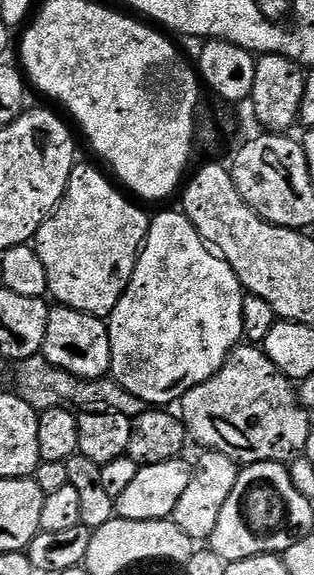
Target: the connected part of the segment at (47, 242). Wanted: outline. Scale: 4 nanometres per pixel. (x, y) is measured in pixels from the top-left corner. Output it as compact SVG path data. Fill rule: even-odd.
M79 161L72 168L72 176L68 180L68 188L62 201L32 239L34 251L44 264L44 272L48 272L49 293L52 298L54 294L53 301L103 320L109 319L120 296L132 280L132 272L138 263L142 245L146 243L151 219L151 215L145 214L137 201L127 197L109 177L107 178L92 163Z

